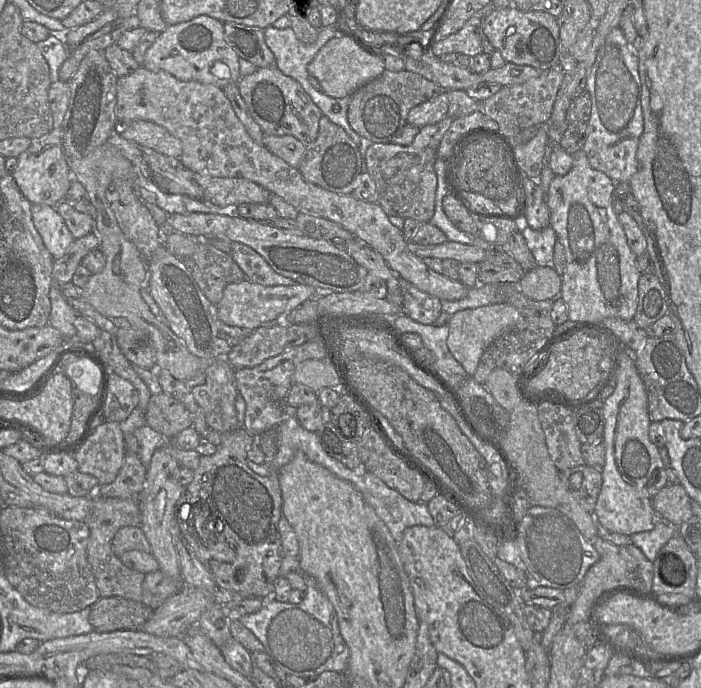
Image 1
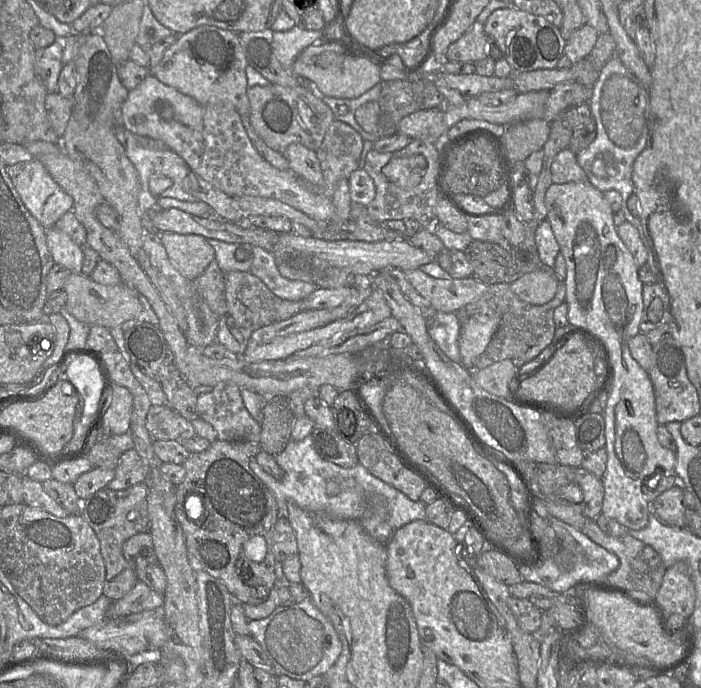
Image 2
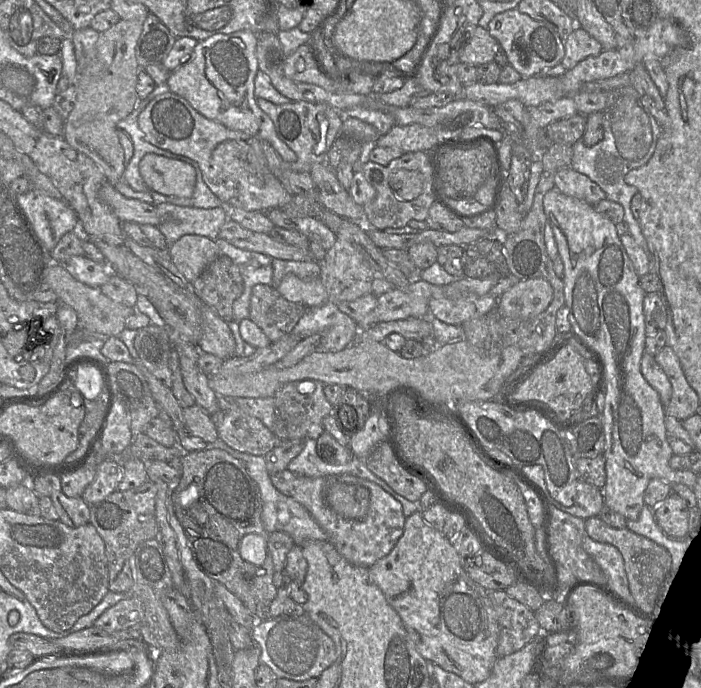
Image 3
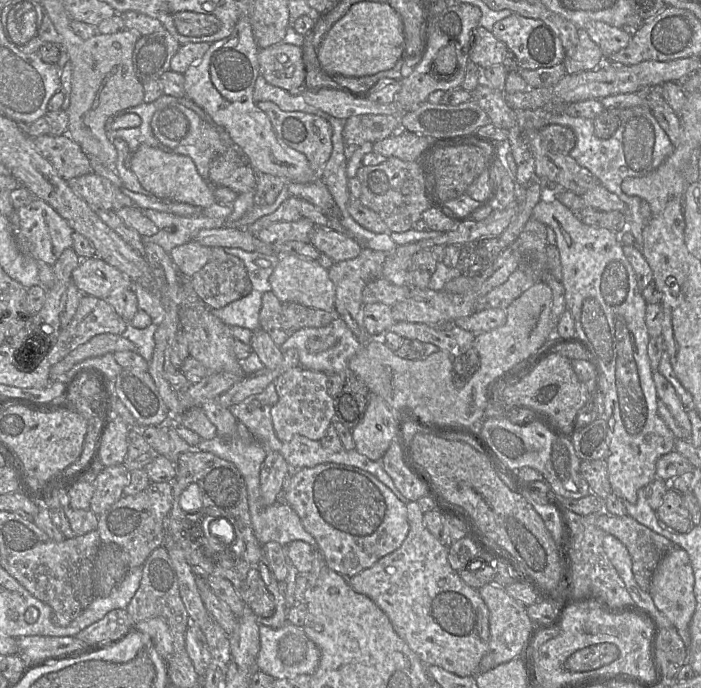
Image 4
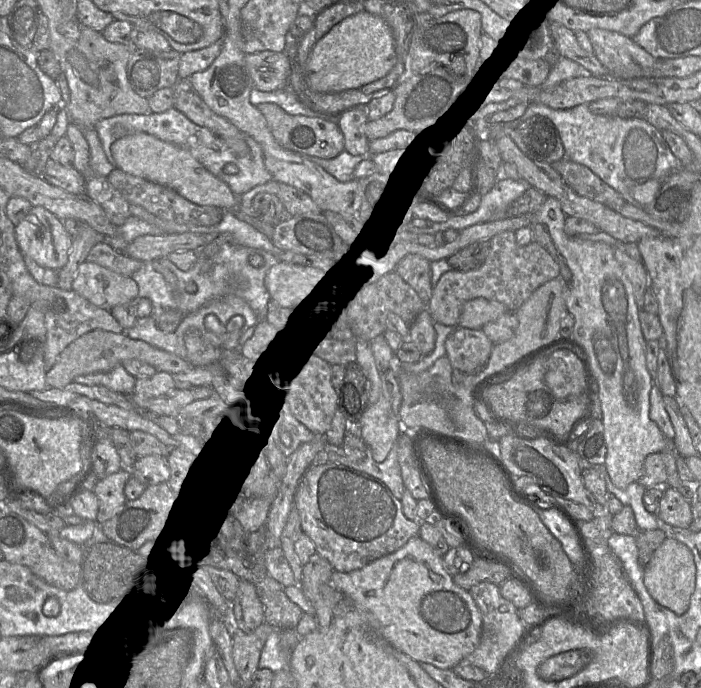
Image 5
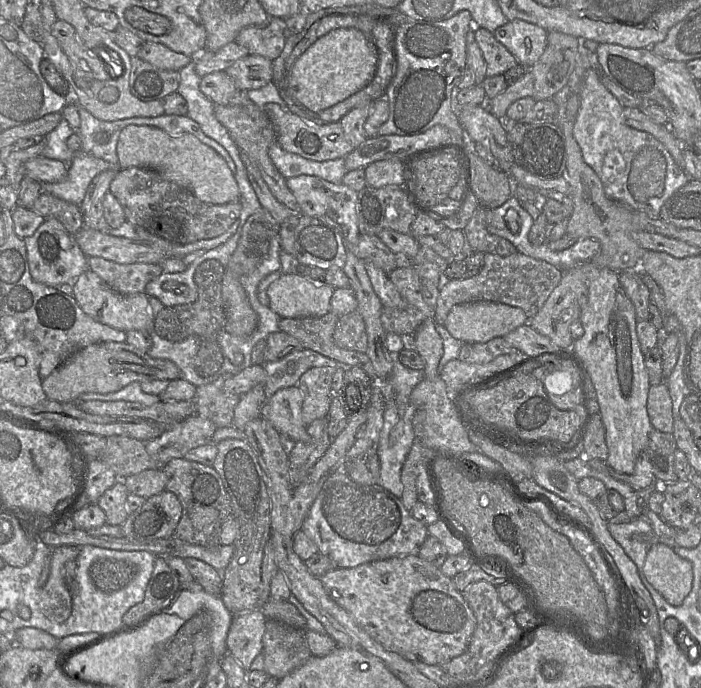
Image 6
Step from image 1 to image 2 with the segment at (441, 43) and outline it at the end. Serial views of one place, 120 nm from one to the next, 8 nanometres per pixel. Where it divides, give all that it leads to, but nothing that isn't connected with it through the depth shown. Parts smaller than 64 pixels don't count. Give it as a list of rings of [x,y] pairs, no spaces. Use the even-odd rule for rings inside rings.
[[[476,20],[469,30],[448,47],[447,59],[474,63],[489,57],[487,37],[483,24]]]

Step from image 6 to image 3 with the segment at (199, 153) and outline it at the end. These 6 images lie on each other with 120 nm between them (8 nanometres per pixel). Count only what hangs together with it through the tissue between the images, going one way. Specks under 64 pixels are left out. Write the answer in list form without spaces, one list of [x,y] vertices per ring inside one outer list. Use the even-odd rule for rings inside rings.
[[[155,153],[146,154],[139,171],[147,187],[166,196],[190,198],[196,185],[193,165]]]

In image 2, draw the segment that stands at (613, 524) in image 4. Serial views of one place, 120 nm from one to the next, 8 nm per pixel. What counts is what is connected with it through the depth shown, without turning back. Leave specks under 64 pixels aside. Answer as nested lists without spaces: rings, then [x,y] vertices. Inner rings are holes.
[[[588,519],[581,530],[593,542],[612,552],[619,558],[618,568],[608,575],[605,581],[627,589],[641,601],[652,601],[656,599],[667,568],[661,556],[651,546],[629,534],[618,537],[610,536],[600,529],[595,519]]]

